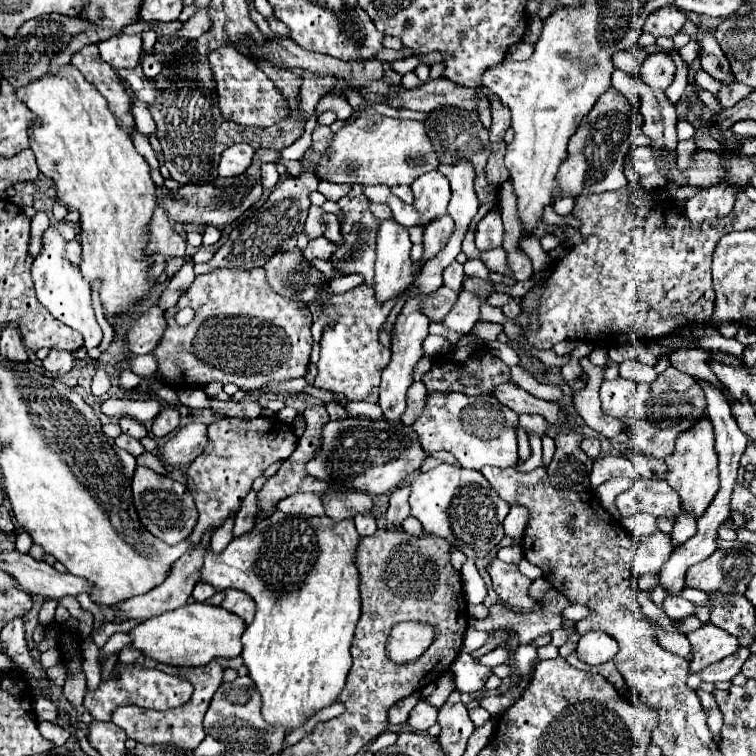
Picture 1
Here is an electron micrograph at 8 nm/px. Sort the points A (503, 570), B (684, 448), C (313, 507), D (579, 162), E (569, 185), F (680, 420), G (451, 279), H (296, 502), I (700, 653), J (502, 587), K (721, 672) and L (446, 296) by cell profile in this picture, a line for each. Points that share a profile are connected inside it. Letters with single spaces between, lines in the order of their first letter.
A J
B
C H
D E
F
G
I
K
L

